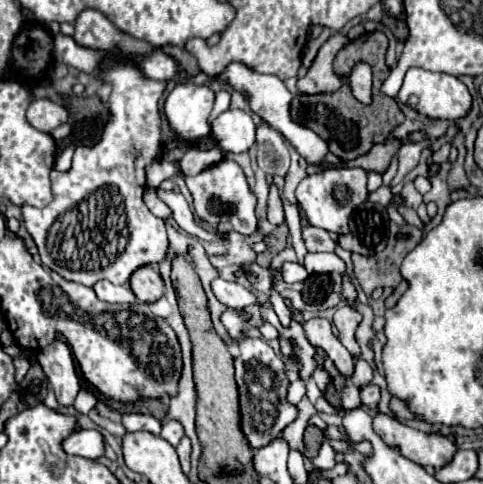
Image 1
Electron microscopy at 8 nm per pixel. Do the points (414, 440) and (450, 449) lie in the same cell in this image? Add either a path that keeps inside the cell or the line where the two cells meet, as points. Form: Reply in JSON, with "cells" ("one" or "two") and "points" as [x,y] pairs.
{"cells":"one","points":[[434,453]]}

